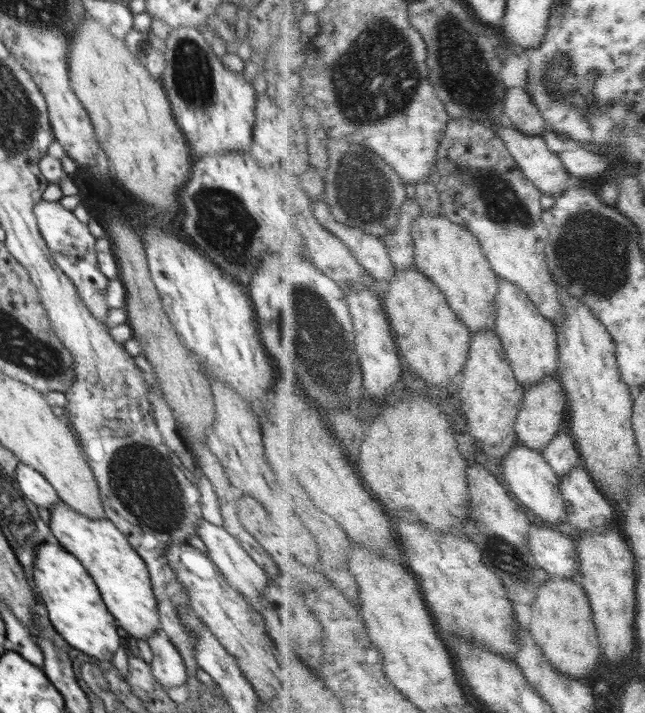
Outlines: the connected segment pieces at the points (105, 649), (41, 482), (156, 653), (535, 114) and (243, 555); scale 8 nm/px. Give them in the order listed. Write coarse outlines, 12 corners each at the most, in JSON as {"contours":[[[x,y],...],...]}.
{"contours":[[[35,548],[33,579],[57,633],[112,661],[120,626],[84,565]],[[18,463],[19,490],[48,509],[62,501],[37,470]],[[158,630],[147,642],[149,667],[167,691],[183,689],[189,673],[168,635]],[[524,87],[509,90],[505,114],[516,128],[542,135],[547,120]],[[222,526],[198,536],[226,582],[259,611],[265,569]]]}

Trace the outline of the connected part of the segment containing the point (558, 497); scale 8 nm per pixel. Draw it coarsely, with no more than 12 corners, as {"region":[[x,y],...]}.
{"region":[[523,441],[502,464],[512,495],[543,522],[569,518],[562,478]]}

